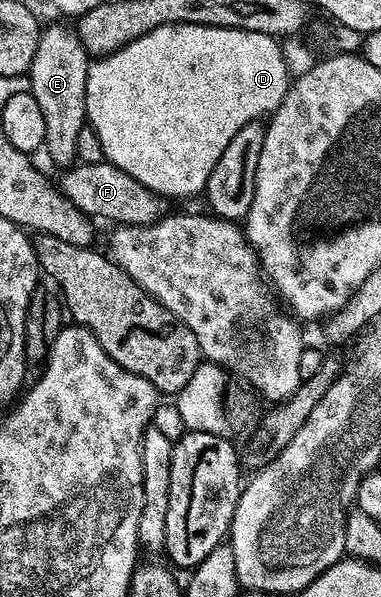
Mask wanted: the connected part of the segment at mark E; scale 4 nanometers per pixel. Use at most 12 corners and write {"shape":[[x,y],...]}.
{"shape":[[45,26],[26,72],[55,166],[77,162],[90,56]]}

